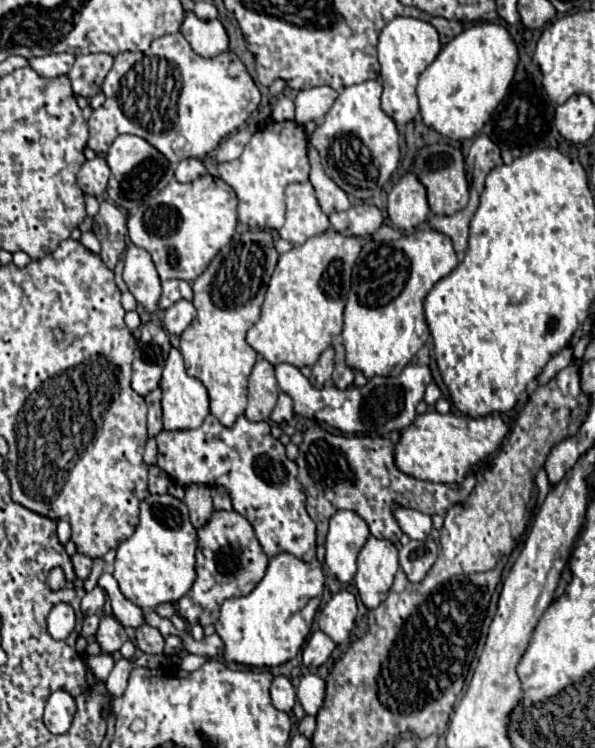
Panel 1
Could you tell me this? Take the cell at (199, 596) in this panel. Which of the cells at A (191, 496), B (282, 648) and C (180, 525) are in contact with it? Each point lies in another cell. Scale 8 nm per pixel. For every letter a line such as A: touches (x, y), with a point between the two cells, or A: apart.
A: touches (207, 520)
B: touches (245, 594)
C: touches (194, 569)

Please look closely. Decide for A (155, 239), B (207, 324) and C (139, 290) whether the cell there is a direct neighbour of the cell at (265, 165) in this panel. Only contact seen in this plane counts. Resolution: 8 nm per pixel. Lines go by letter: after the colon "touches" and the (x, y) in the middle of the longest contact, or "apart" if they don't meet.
A: touches (234, 194)
B: touches (260, 228)
C: apart

